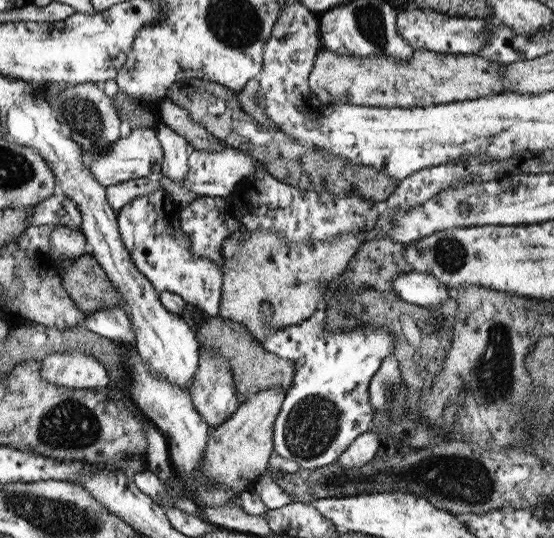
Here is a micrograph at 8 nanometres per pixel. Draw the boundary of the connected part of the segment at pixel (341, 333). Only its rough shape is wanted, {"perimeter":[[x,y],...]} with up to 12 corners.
{"perimeter":[[325,326],[269,332],[293,362],[276,454],[336,463],[372,425],[368,383],[394,335]]}

